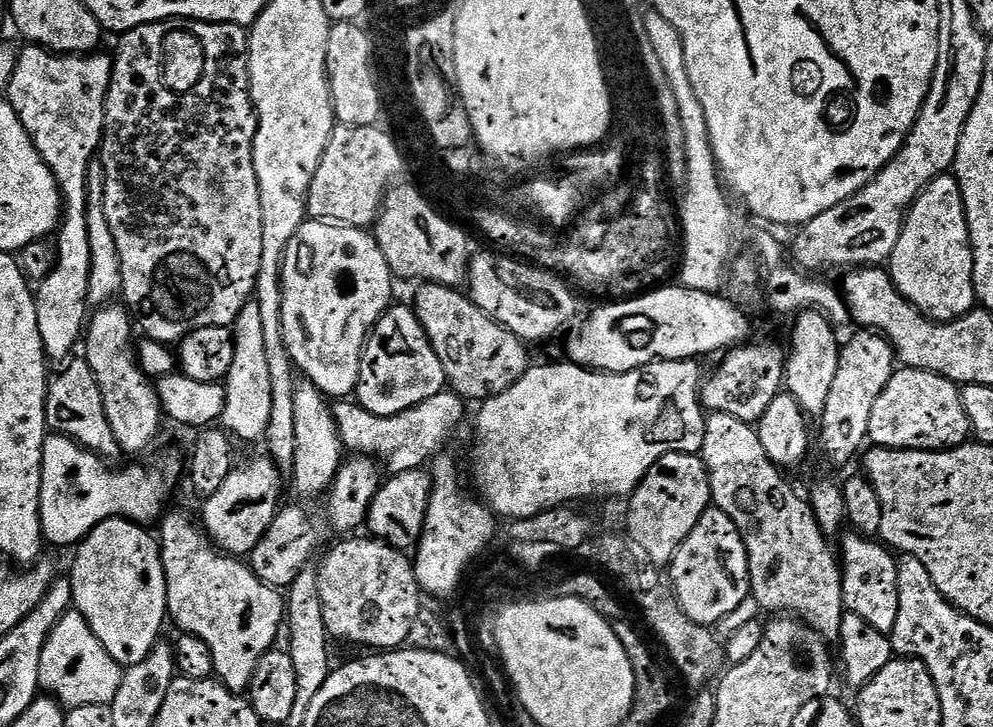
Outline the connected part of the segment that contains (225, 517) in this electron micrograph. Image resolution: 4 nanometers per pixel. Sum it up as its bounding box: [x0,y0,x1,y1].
[204,455,283,558]

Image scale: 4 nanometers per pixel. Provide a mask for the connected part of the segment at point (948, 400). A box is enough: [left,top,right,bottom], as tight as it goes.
[868,367,970,452]

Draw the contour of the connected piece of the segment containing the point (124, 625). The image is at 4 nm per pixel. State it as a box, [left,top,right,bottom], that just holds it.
[68,517,168,668]

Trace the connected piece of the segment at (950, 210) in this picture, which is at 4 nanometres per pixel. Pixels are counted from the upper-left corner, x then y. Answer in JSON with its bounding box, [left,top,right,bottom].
[886,175,977,320]

